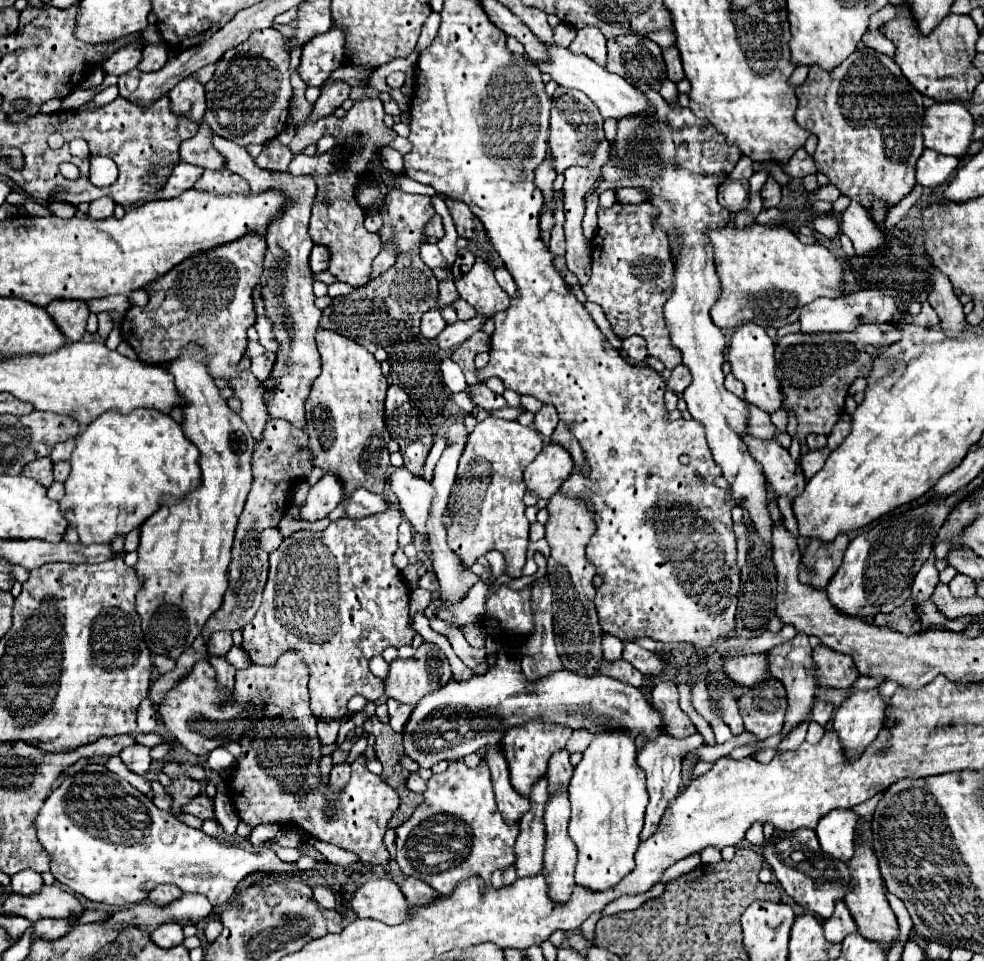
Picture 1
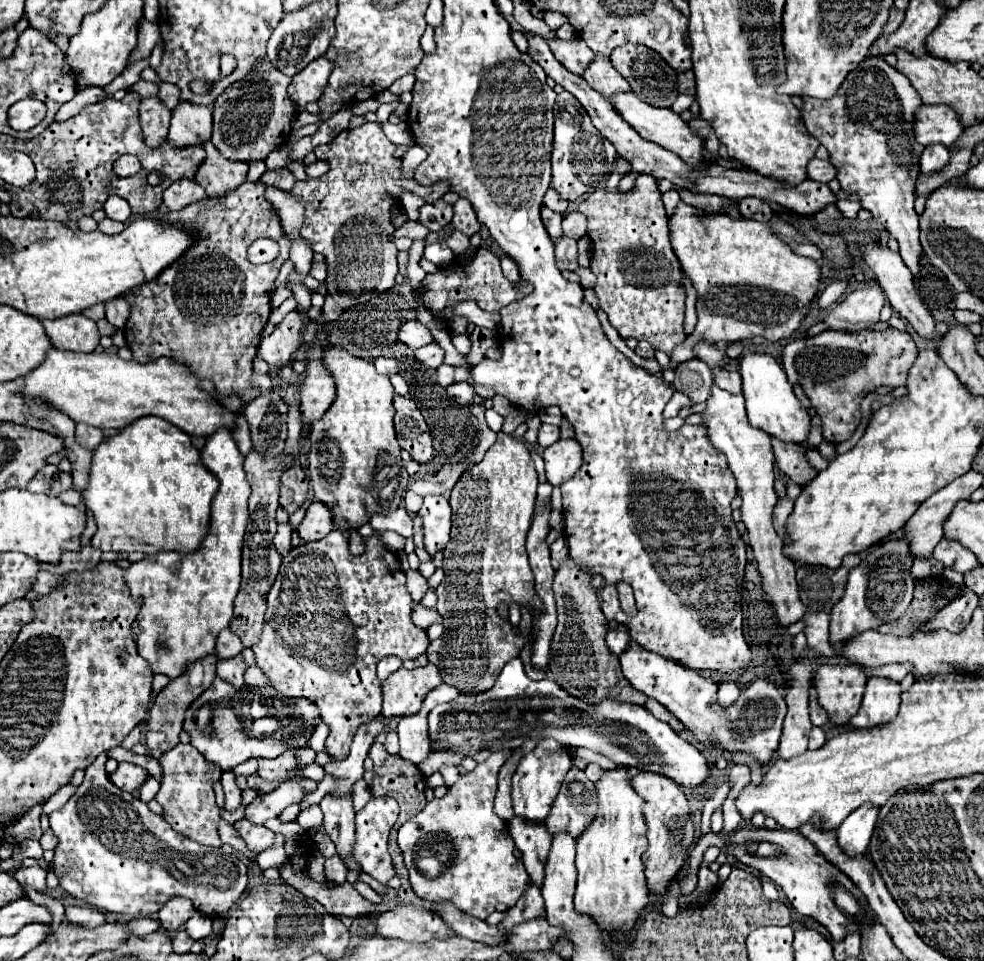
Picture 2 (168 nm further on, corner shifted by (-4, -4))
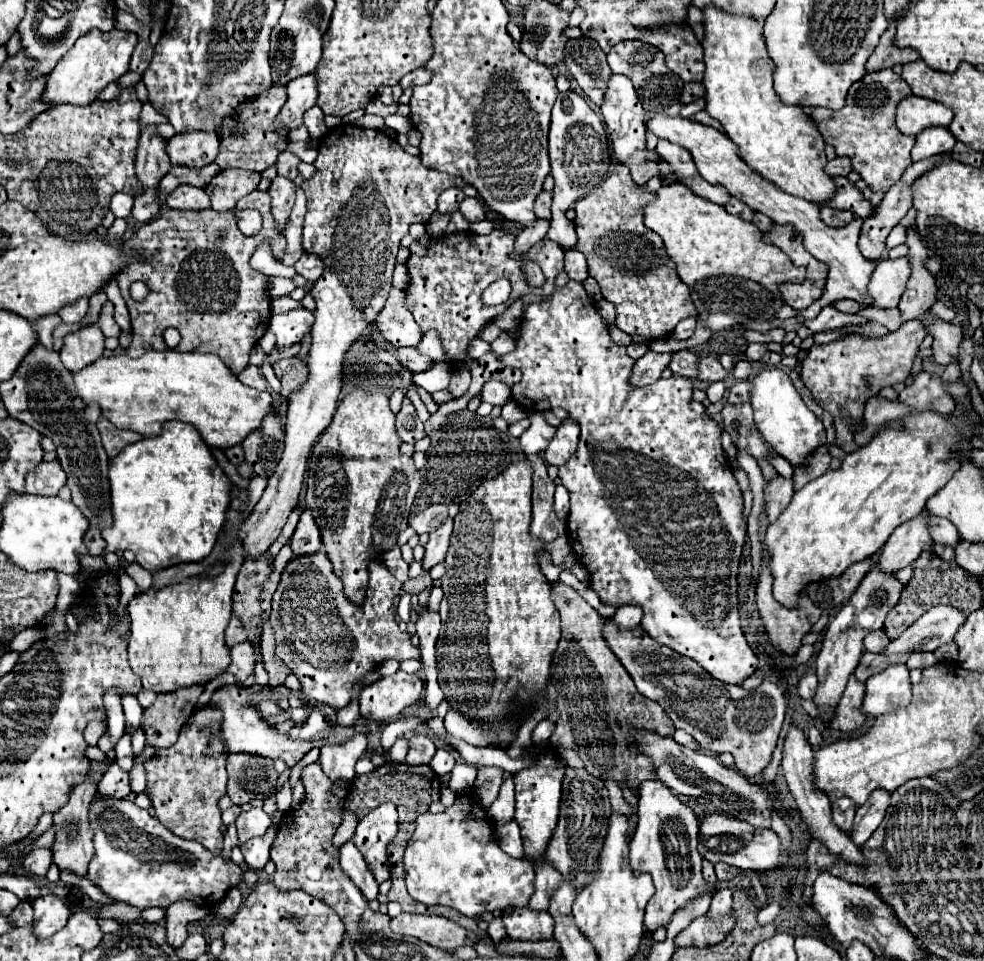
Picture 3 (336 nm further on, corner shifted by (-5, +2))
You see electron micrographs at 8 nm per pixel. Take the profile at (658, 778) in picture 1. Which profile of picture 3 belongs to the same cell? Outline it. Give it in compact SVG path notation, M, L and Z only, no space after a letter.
M644 781L640 785L640 803L638 803L638 827L630 841L630 865L632 871L650 873L656 893L648 901L644 925L650 933L660 927L668 927L672 915L682 909L688 901L710 895L716 887L704 883L702 879L702 855L696 849L698 845L698 819L692 809L688 809L672 789L660 781Z

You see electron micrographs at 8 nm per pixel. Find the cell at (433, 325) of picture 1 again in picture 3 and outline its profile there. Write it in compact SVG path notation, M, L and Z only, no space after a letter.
M392 287L388 293L388 301L380 315L374 321L376 329L382 333L382 337L398 347L416 347L422 339L422 333L418 329L418 323L414 321L412 313L404 307L404 291Z

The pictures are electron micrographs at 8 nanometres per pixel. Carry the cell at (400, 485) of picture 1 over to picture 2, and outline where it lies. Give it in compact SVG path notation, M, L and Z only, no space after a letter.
M427 495L423 497L423 505L417 515L423 521L425 549L429 555L435 555L449 543L451 505L443 495Z

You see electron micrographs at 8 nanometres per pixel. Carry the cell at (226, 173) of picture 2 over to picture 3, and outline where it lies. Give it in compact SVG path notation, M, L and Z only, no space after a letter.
M244 169L218 173L204 189L212 201L214 211L232 211L238 199L258 189L260 173L246 173Z

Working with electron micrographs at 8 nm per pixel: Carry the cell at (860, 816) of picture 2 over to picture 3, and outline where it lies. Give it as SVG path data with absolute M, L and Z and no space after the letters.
M876 789L870 793L868 801L862 807L858 807L852 831L852 841L856 845L862 845L878 829L878 825L886 815L888 805L890 805L890 791Z

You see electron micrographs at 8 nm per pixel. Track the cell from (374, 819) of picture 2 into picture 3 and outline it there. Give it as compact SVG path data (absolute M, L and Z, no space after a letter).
M392 803L380 805L370 811L364 819L360 819L352 843L360 849L368 869L378 883L390 879L390 871L386 865L386 847L394 839L398 829L398 813Z

